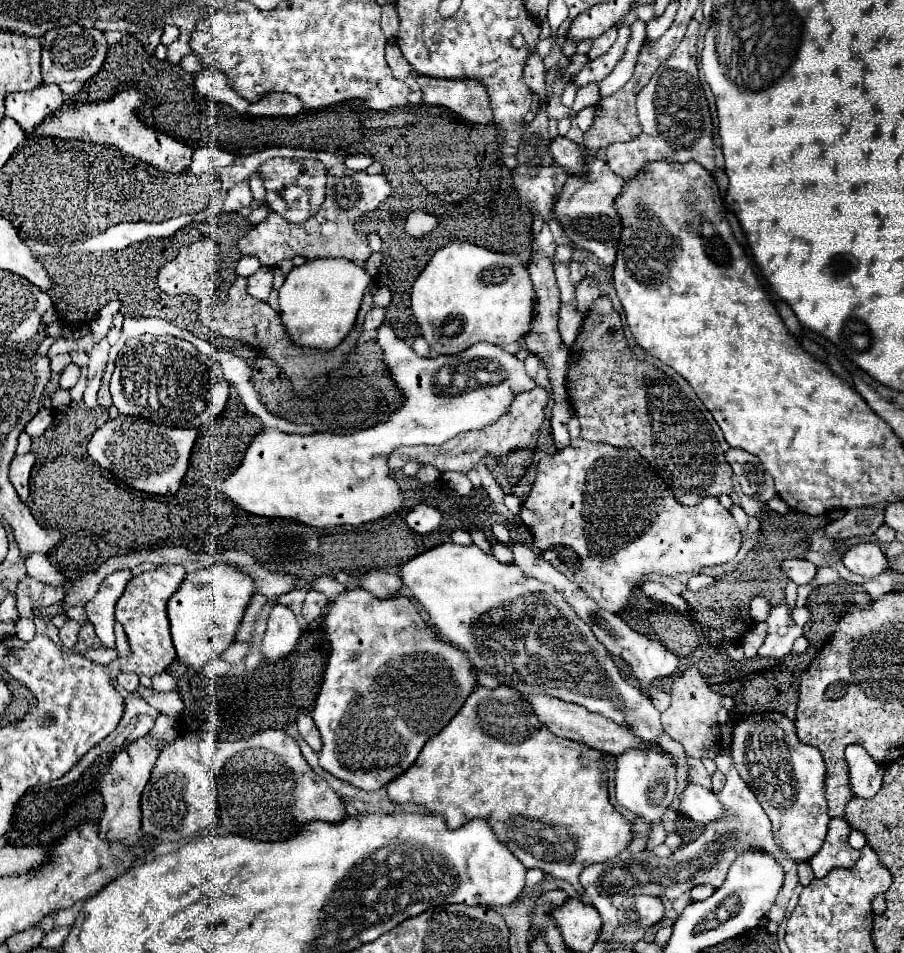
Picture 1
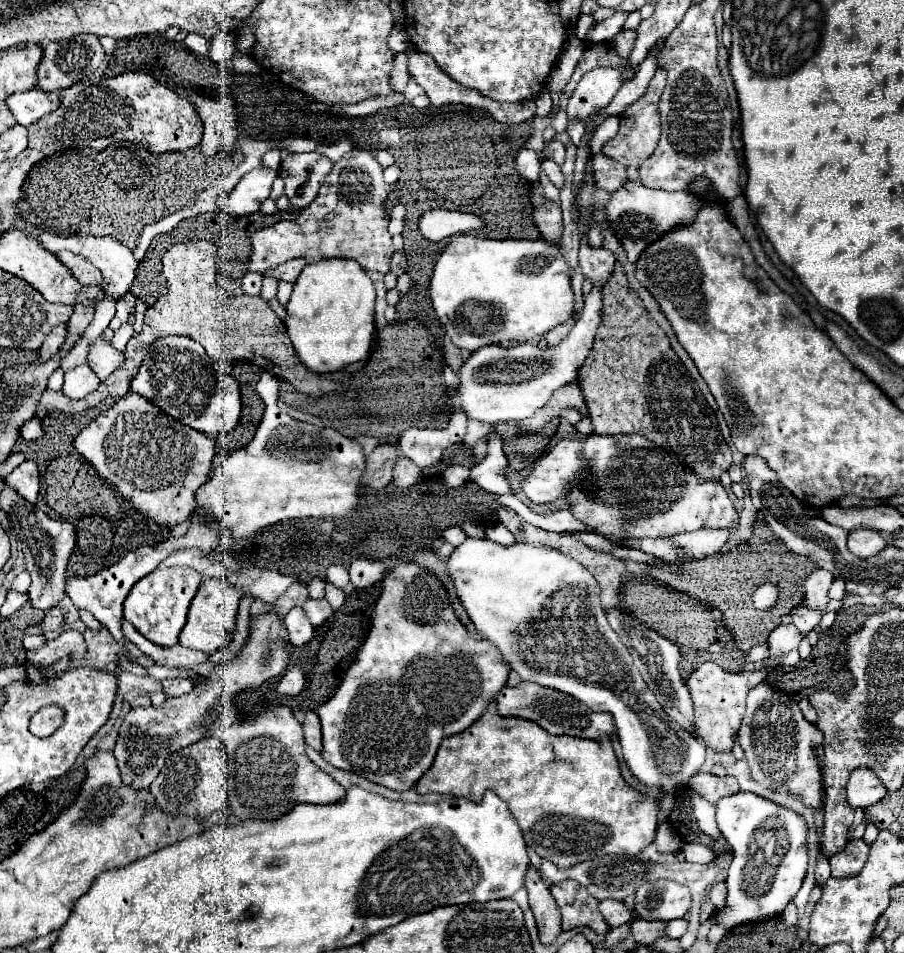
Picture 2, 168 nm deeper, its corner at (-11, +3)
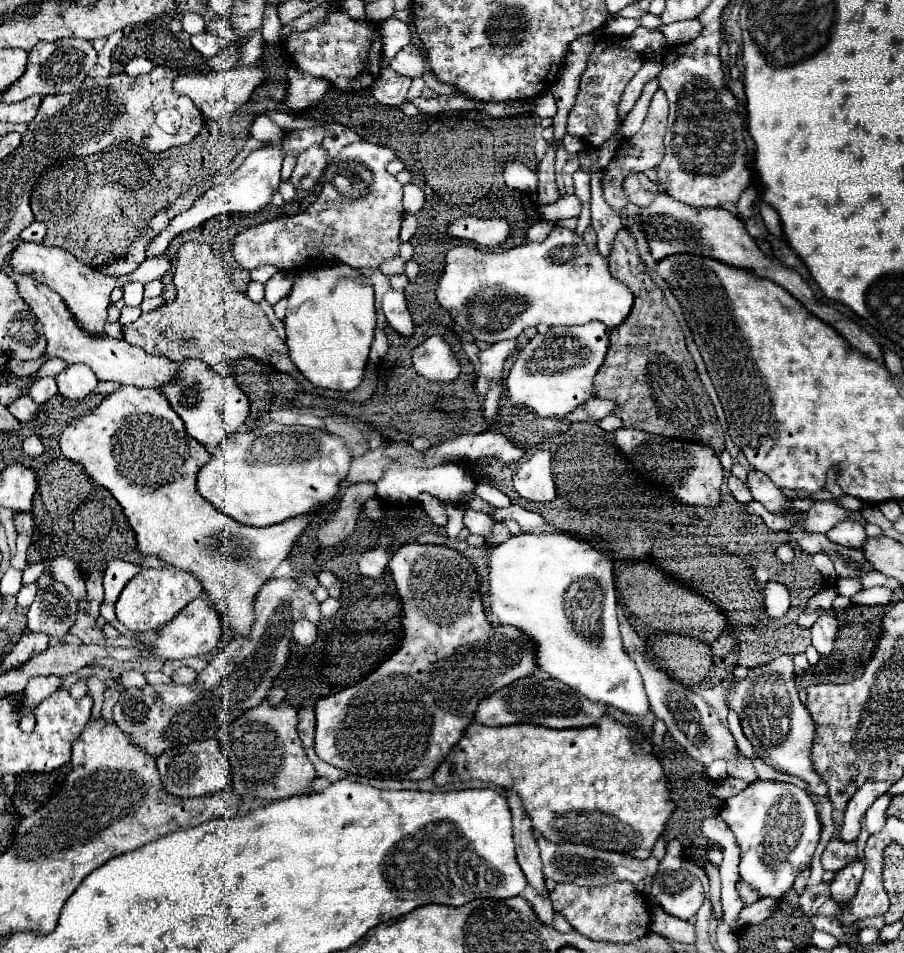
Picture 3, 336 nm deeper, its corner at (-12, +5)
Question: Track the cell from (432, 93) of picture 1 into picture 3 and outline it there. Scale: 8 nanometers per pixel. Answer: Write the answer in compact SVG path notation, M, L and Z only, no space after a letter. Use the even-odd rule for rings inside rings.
M406 45L404 49L400 49L396 53L396 57L390 61L390 67L394 71L398 71L400 75L406 75L410 79L420 77L426 65L428 63L422 59L422 53L414 45Z

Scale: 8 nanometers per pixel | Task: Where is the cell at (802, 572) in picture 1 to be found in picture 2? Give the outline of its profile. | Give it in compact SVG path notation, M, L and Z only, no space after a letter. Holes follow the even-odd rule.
M815 569L807 579L805 579L805 603L809 609L825 609L829 599L827 591L833 583L833 575L827 573L825 569Z

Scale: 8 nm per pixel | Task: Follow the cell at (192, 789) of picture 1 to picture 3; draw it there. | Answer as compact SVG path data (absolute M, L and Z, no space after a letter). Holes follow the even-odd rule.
M216 739L172 747L164 751L156 759L156 763L158 763L164 789L176 797L204 797L204 795L224 789L232 782L228 759L224 757Z

